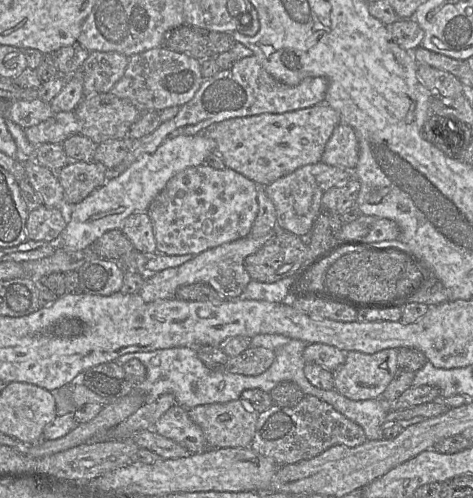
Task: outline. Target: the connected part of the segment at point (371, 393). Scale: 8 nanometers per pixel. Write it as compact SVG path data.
M384 349L374 354L348 352L345 362L334 372L334 389L351 400L380 398L399 370L398 349Z

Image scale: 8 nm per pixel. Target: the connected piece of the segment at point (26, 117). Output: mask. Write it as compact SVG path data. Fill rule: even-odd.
M34 99L9 101L2 115L25 130L49 119L54 114L49 103Z

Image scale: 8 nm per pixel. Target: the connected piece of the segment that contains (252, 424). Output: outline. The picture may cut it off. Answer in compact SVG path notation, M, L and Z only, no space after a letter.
M241 399L196 406L188 415L203 431L211 448L247 448L253 440L258 414Z

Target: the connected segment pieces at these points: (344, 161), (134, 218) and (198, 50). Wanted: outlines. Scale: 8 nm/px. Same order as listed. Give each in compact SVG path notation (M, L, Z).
M339 123L325 145L321 162L345 168L352 173L358 159L359 143L353 128Z
M147 212L131 214L124 221L121 231L131 241L135 250L146 255L156 253L153 225Z
M178 26L164 33L161 46L196 59L205 59L230 51L235 43L231 33Z

